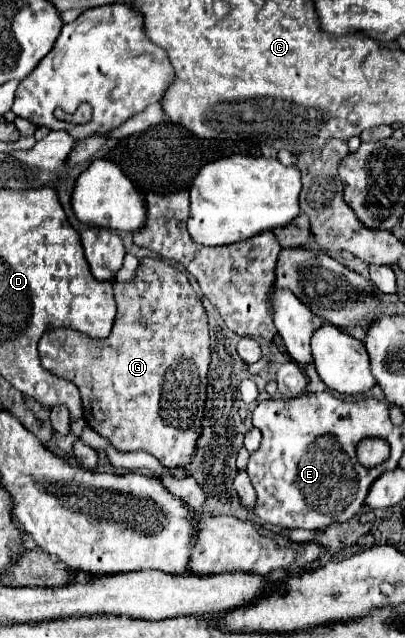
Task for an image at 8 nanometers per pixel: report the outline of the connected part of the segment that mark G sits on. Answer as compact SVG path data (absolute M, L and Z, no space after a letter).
M145 257L135 281L113 281L117 317L111 335L93 339L75 329L51 329L39 341L39 357L45 369L61 379L73 381L81 393L85 421L117 451L147 451L165 467L185 467L195 459L201 433L203 403L207 401L207 371L211 363L211 339L205 307L189 285L185 273Z

